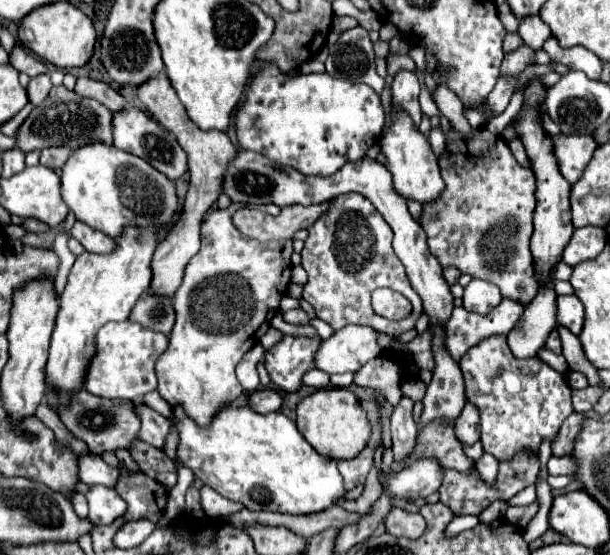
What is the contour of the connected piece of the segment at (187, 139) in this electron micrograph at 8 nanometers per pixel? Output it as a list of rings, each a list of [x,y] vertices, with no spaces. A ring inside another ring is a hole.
[[[159,72],[155,78],[149,78],[141,86],[137,86],[137,96],[145,104],[145,108],[153,114],[155,120],[159,124],[163,124],[169,132],[175,134],[177,142],[187,152],[187,166],[191,172],[191,184],[187,190],[183,212],[181,212],[179,220],[175,222],[175,226],[161,238],[161,242],[153,254],[153,262],[151,262],[153,280],[151,280],[149,290],[155,294],[173,296],[183,280],[183,270],[185,270],[187,262],[199,252],[201,220],[203,220],[205,212],[211,208],[211,204],[217,200],[217,196],[221,194],[221,174],[225,174],[225,164],[229,164],[229,160],[237,154],[237,148],[231,144],[231,140],[225,132],[217,132],[217,130],[205,132],[205,130],[199,130],[199,126],[195,122],[191,122],[191,118],[185,114],[185,108],[181,106],[165,72]]]

